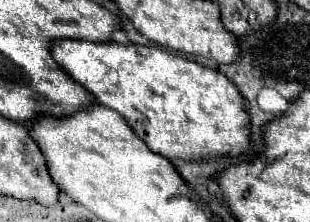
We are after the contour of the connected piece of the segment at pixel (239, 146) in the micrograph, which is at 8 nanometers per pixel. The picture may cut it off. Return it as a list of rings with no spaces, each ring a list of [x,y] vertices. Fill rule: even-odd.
[[[58,40],[52,44],[56,62],[86,90],[90,90],[98,104],[120,112],[138,136],[154,150],[170,160],[202,160],[218,156],[240,156],[250,148],[250,114],[244,98],[234,82],[218,70],[206,68],[194,60],[170,54],[158,46],[122,46],[92,44],[88,40]]]

